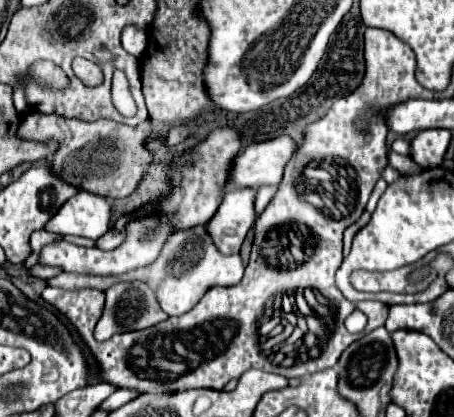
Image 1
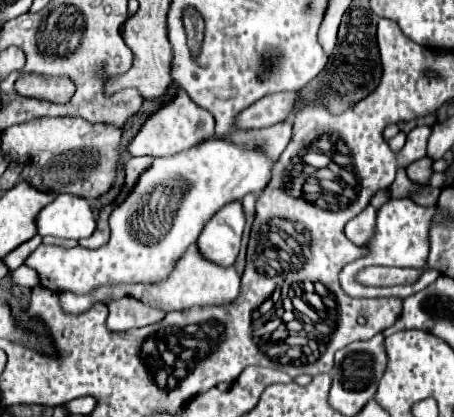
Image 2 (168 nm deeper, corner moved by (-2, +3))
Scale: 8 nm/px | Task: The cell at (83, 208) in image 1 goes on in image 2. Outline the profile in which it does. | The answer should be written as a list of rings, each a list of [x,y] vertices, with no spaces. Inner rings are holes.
[[[63,193],[37,215],[37,231],[41,237],[53,235],[53,237],[65,237],[65,239],[83,239],[83,237],[91,237],[95,229],[97,229],[97,217],[91,209],[91,203],[77,195]]]

